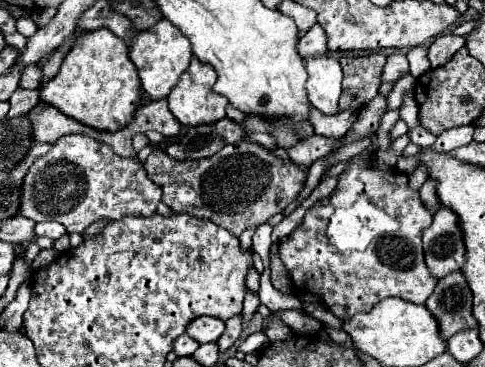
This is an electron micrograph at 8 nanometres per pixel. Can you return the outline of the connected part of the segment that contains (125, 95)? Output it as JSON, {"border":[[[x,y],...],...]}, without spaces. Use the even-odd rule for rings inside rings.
{"border":[[[100,28],[80,36],[80,42],[76,42],[72,52],[64,58],[58,76],[46,84],[40,96],[44,96],[44,102],[54,104],[68,118],[74,118],[84,126],[116,132],[134,120],[134,112],[140,108],[144,92],[136,66],[128,56],[126,42],[110,30]]]}

